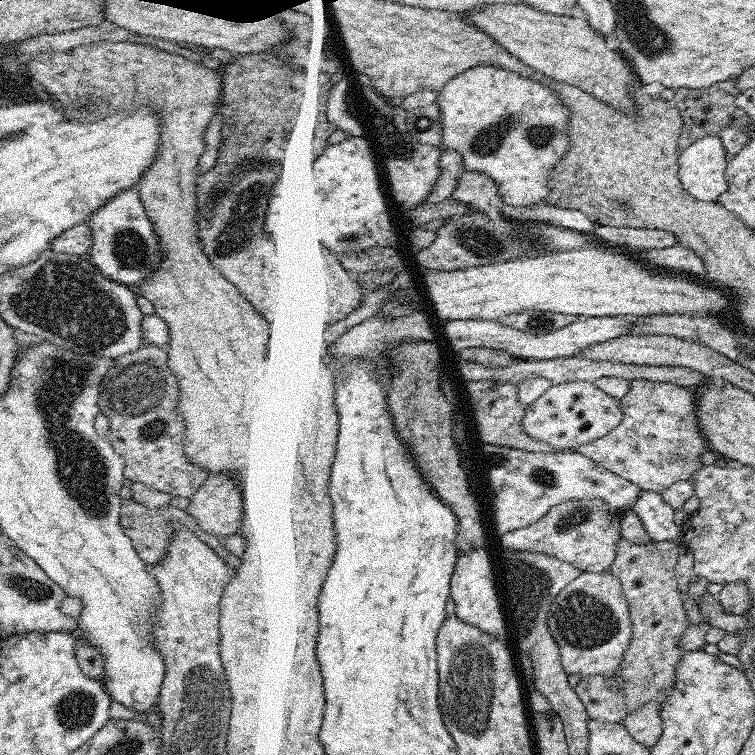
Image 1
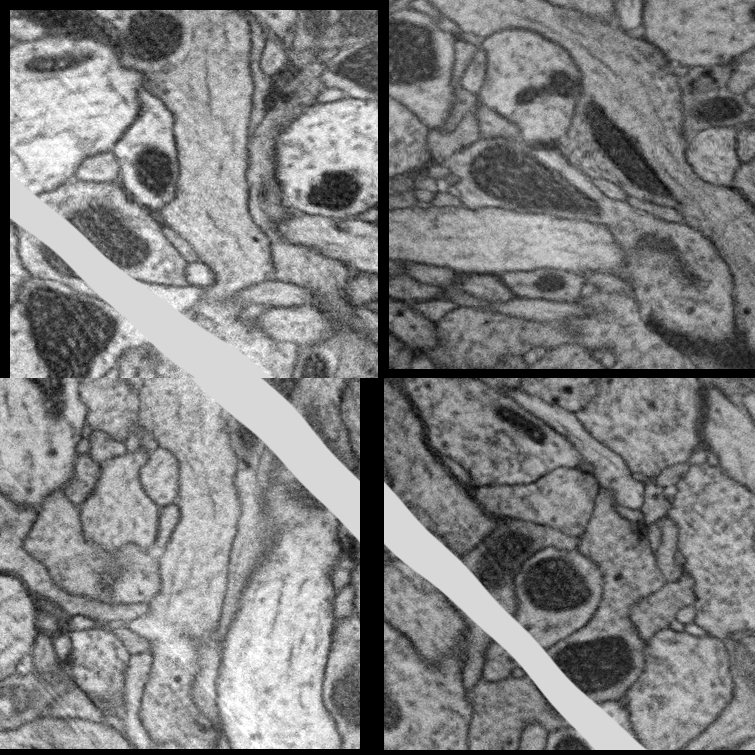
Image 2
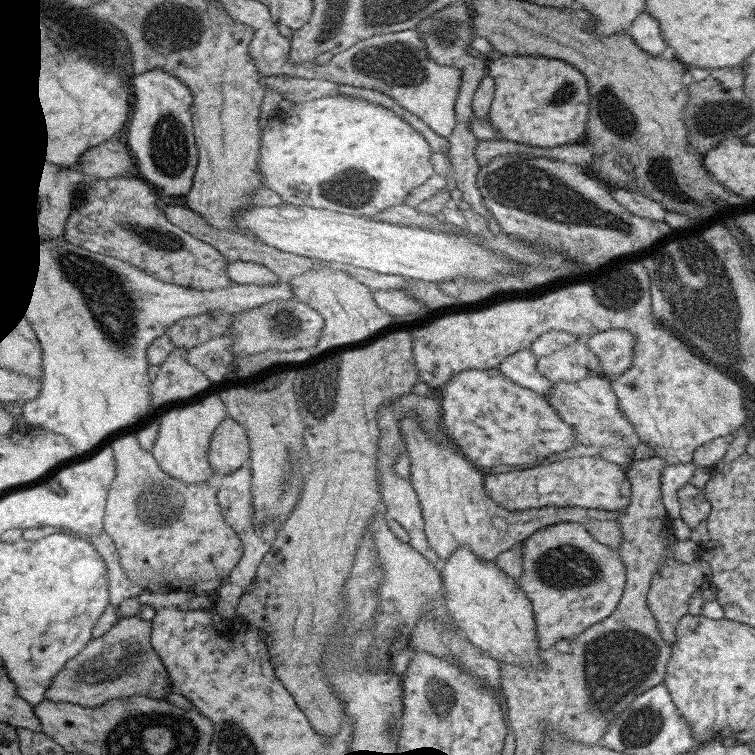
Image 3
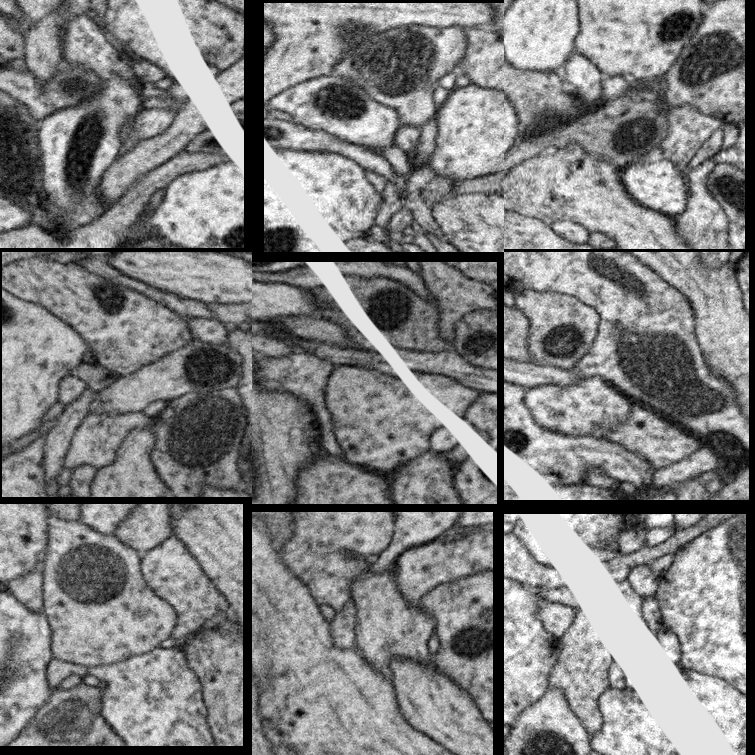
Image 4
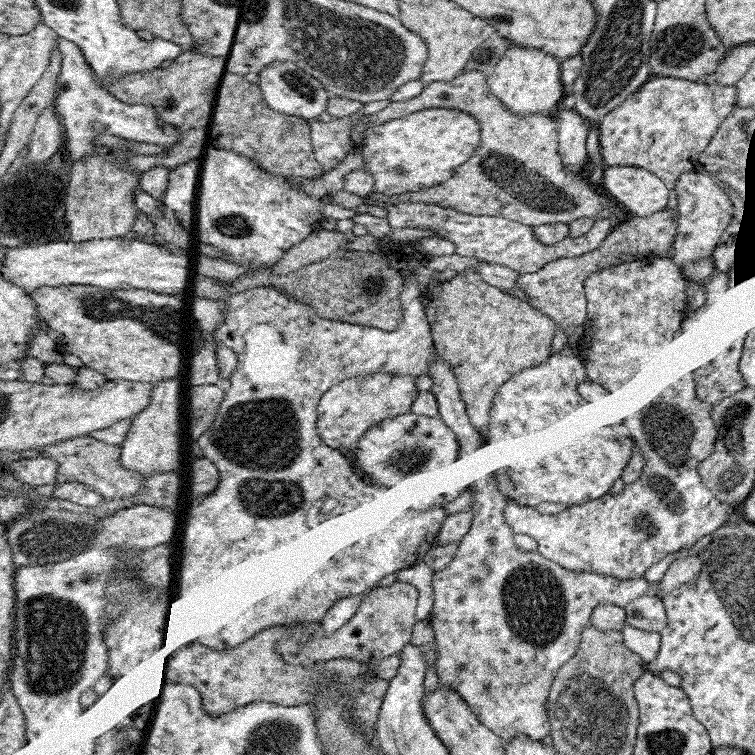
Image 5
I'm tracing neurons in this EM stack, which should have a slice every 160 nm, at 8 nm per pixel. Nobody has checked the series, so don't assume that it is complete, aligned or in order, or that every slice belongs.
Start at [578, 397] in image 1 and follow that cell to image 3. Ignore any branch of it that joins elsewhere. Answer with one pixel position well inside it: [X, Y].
[574, 363]

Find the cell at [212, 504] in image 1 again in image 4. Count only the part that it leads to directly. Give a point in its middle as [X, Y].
[148, 525]

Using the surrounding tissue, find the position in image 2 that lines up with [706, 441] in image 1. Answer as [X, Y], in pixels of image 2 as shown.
[683, 425]

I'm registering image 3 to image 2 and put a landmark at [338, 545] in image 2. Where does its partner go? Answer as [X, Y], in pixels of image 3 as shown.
[410, 504]

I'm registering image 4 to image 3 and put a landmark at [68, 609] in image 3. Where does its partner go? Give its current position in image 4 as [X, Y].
[6, 672]

